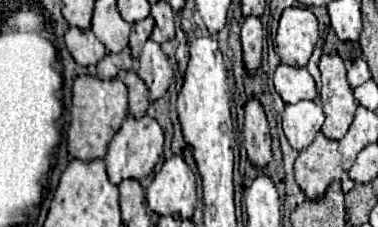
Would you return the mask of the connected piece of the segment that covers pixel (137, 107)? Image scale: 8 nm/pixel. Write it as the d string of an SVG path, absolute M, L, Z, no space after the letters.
M121 70L117 78L127 86L129 90L129 116L141 118L147 112L149 106L149 94L145 82L137 76L135 70Z

